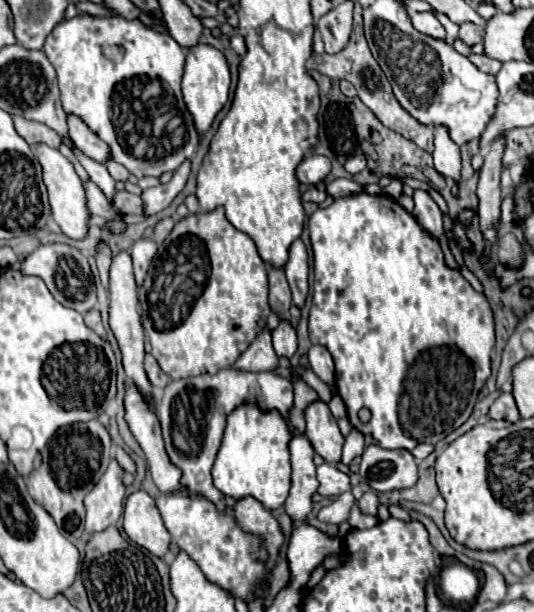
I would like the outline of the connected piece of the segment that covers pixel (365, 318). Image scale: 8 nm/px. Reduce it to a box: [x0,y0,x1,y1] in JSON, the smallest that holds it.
[310,192,494,450]

